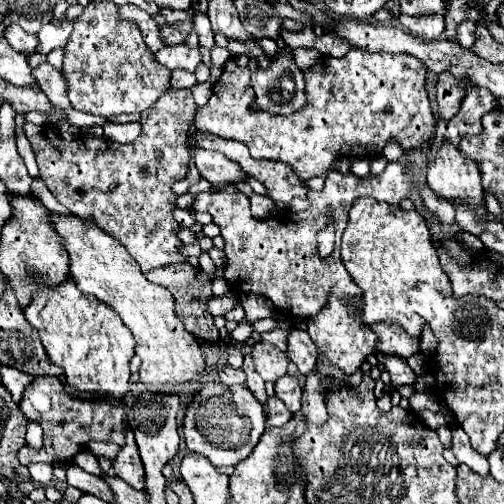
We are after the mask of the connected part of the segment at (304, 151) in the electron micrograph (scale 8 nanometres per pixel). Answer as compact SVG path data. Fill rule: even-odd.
M349 50L343 58L321 56L315 66L305 70L307 84L307 104L291 116L275 116L263 110L253 110L255 94L249 84L249 68L239 68L233 60L225 62L221 78L213 86L213 94L203 108L197 108L195 126L199 130L209 130L223 138L237 138L247 144L253 158L277 160L291 168L301 180L321 176L329 170L337 156L351 158L379 158L383 146L389 140L397 140L405 152L427 148L431 134L435 130L435 118L431 112L431 102L425 90L427 68L413 56L407 54L385 54L367 50Z

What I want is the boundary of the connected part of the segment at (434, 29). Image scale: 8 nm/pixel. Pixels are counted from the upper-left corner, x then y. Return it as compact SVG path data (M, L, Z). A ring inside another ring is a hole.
M399 16L399 24L411 32L413 36L419 36L423 40L437 40L441 38L445 30L443 16Z

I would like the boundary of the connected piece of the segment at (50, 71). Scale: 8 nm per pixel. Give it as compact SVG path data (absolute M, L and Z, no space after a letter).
M41 62L37 68L33 68L33 76L35 76L41 92L49 98L49 102L53 106L69 108L65 80L57 68L53 68L49 62Z

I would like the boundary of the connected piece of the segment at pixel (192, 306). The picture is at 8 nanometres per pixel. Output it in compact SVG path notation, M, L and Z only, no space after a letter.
M173 264L169 268L155 268L151 272L145 274L145 278L153 284L159 284L163 288L167 288L173 298L175 298L175 310L177 310L177 316L181 318L181 322L185 324L185 328L193 334L193 336L199 336L199 338L205 338L209 342L215 342L219 340L219 330L215 328L213 324L213 316L205 310L205 304L203 304L203 296L211 298L211 278L197 266L191 266L191 264Z

